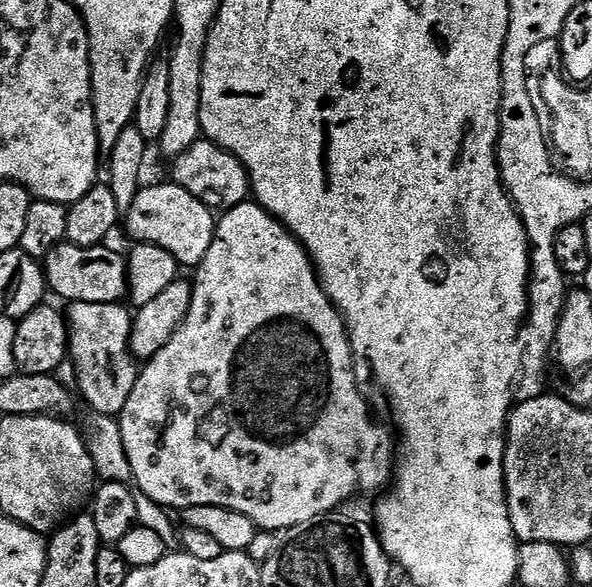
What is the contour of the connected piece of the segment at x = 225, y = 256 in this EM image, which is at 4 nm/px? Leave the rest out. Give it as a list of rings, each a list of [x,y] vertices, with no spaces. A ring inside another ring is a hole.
[[[246,202],[220,213],[211,250],[195,275],[197,280],[192,281],[193,297],[185,321],[175,330],[170,341],[138,371],[135,390],[131,390],[131,398],[127,398],[127,406],[123,406],[119,417],[123,446],[131,461],[136,491],[165,508],[184,510],[191,506],[223,506],[247,514],[258,530],[265,531],[266,528],[269,532],[281,532],[284,528],[296,530],[302,524],[336,513],[340,509],[337,507],[347,503],[356,492],[388,489],[395,476],[394,433],[376,424],[369,413],[369,404],[357,385],[357,372],[353,369],[355,357],[349,330],[341,313],[321,287],[317,270],[300,240],[296,240],[260,204]]]

